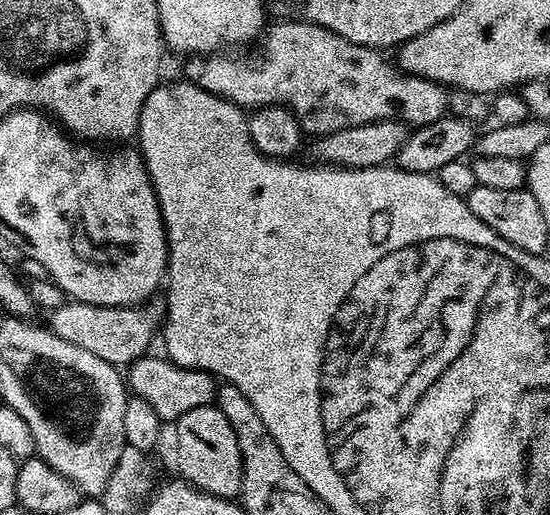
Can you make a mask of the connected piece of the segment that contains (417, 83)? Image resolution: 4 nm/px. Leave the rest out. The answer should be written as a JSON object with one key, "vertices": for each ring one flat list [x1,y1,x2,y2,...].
{"vertices":[[305,19,273,25,265,30,261,38,262,50,251,57,233,57,230,51,215,51,205,60,198,55,187,56,185,80,197,83,204,91,222,97,233,105,241,105,246,111,263,109,265,105,285,105,294,112,306,135,325,135,348,127,360,127,364,123,393,121,395,118,407,126,417,127,436,123,436,119,447,116,450,95,443,86,427,77,411,77,402,72,393,60,385,61,379,50,352,43]]}

